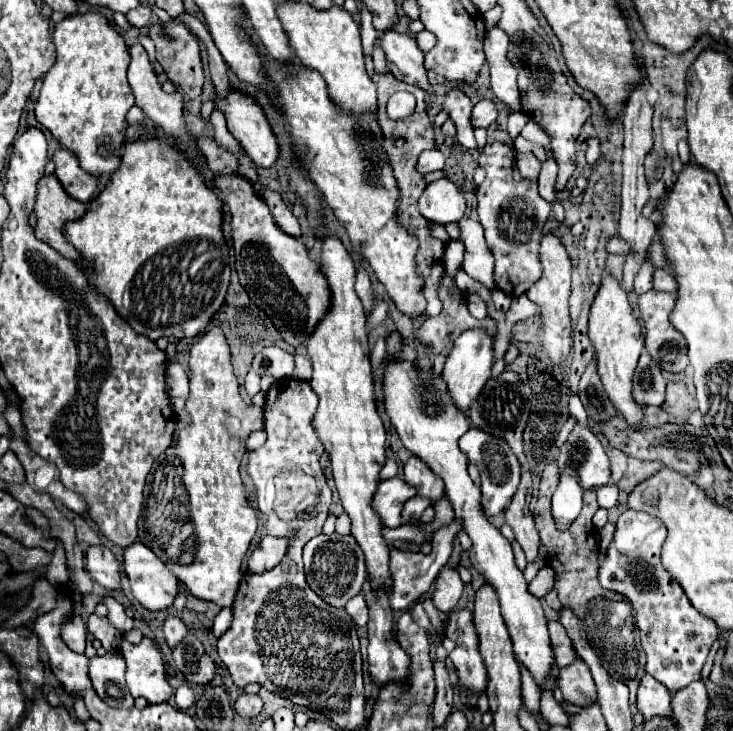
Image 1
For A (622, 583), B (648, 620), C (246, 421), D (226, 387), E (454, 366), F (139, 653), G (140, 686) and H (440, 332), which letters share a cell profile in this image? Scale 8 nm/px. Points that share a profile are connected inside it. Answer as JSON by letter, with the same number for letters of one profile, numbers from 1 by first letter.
{"A":1,"B":1,"C":2,"D":2,"E":3,"F":4,"G":4,"H":5}

